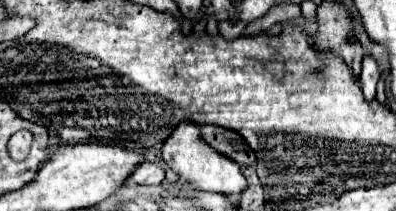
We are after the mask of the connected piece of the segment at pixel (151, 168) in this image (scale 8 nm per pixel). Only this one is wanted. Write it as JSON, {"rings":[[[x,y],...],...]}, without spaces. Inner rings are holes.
{"rings":[[[143,162],[131,174],[131,180],[135,180],[137,184],[161,184],[165,180],[165,170],[153,162]]]}

